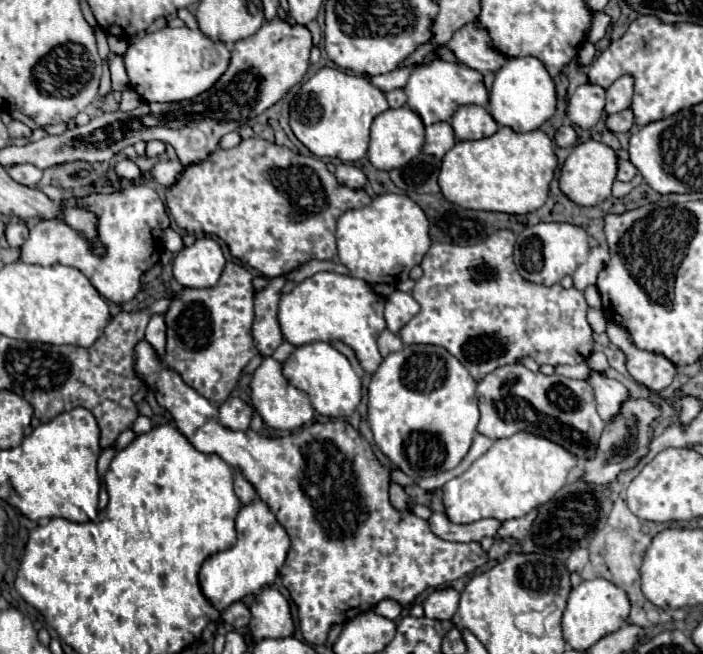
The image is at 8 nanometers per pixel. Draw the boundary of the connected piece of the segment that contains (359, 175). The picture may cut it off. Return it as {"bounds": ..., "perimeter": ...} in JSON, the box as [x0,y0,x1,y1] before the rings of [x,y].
{"bounds":[336,164,366,188],"perimeter":[[[338,164],[336,178],[340,184],[344,184],[348,188],[364,188],[364,184],[366,184],[364,172],[360,168],[356,168],[354,164]]]}

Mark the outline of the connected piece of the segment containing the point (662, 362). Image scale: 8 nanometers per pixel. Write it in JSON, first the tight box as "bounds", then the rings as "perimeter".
{"bounds":[606,322,676,390],"perimeter":[[[608,322],[606,334],[608,334],[610,342],[616,344],[626,354],[628,372],[632,374],[634,380],[644,382],[652,390],[662,390],[662,388],[670,386],[674,372],[676,372],[676,366],[668,358],[664,358],[662,354],[640,350],[630,340],[630,334],[614,322]]]}

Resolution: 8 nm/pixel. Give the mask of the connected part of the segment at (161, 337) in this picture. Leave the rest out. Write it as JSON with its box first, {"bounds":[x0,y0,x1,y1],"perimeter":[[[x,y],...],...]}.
{"bounds":[146,314,166,356],"perimeter":[[[156,314],[150,318],[150,324],[146,328],[146,342],[154,348],[154,352],[160,356],[164,356],[164,346],[166,346],[166,324],[164,324],[164,316]]]}

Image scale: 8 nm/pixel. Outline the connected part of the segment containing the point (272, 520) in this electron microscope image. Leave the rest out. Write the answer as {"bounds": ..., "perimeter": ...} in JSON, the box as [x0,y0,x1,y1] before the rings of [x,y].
{"bounds":[198,498,290,612],"perimeter":[[[260,498],[240,508],[236,518],[236,532],[238,532],[238,542],[230,550],[212,554],[202,564],[198,574],[202,594],[218,612],[226,610],[232,602],[248,594],[258,594],[264,586],[270,586],[276,580],[278,570],[282,568],[286,560],[286,552],[290,548],[290,540],[284,526],[276,522],[276,516]]]}

